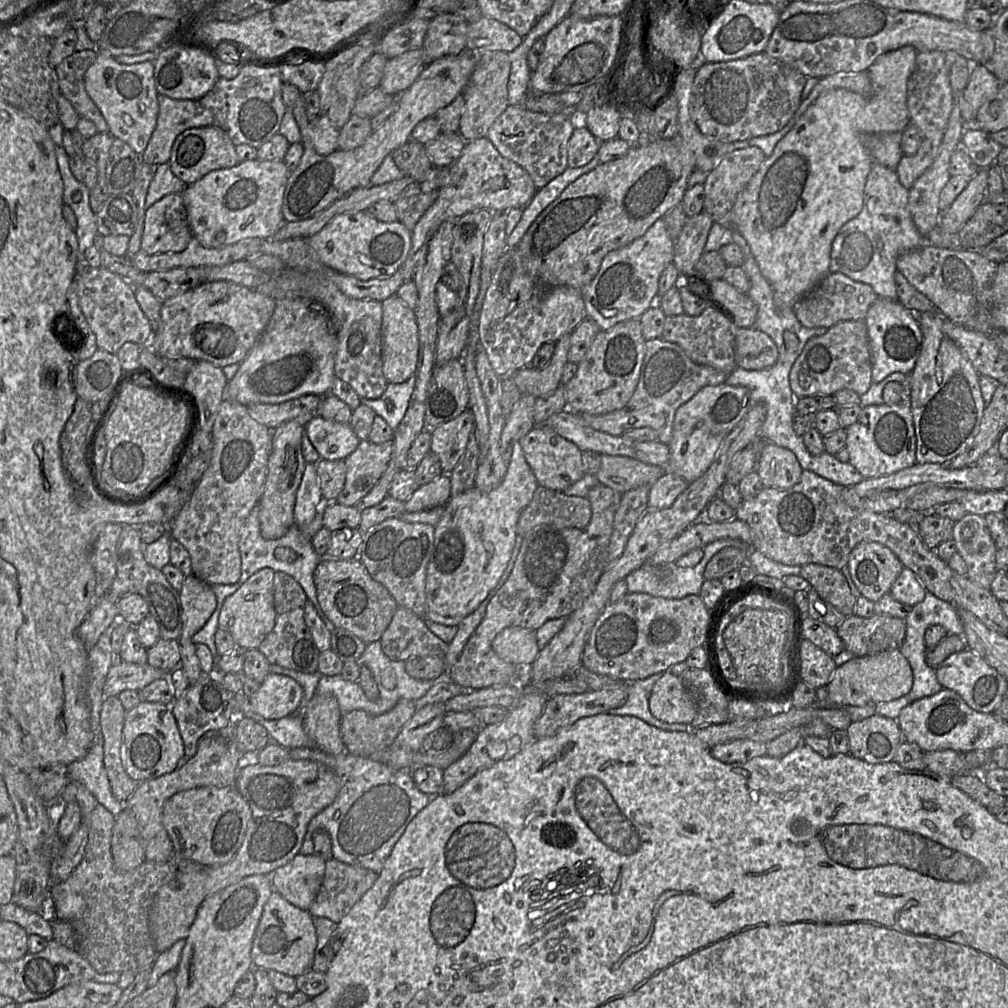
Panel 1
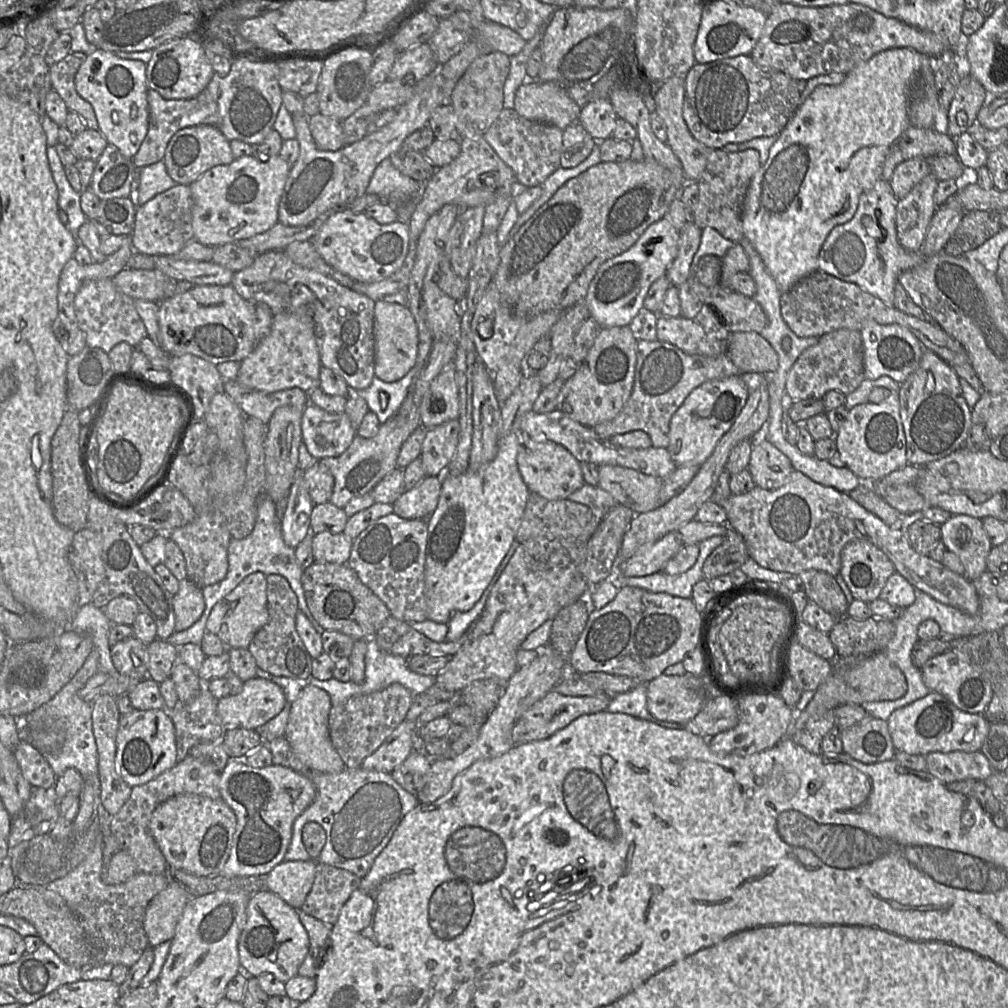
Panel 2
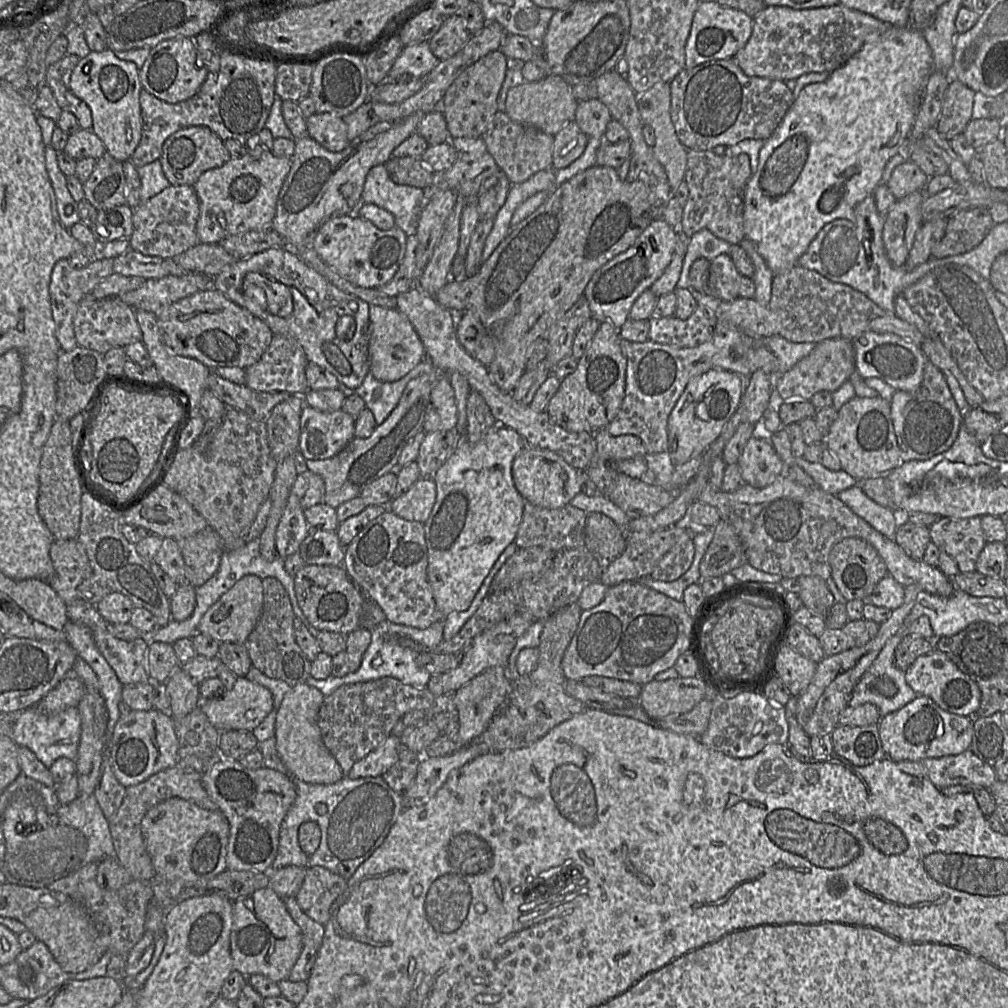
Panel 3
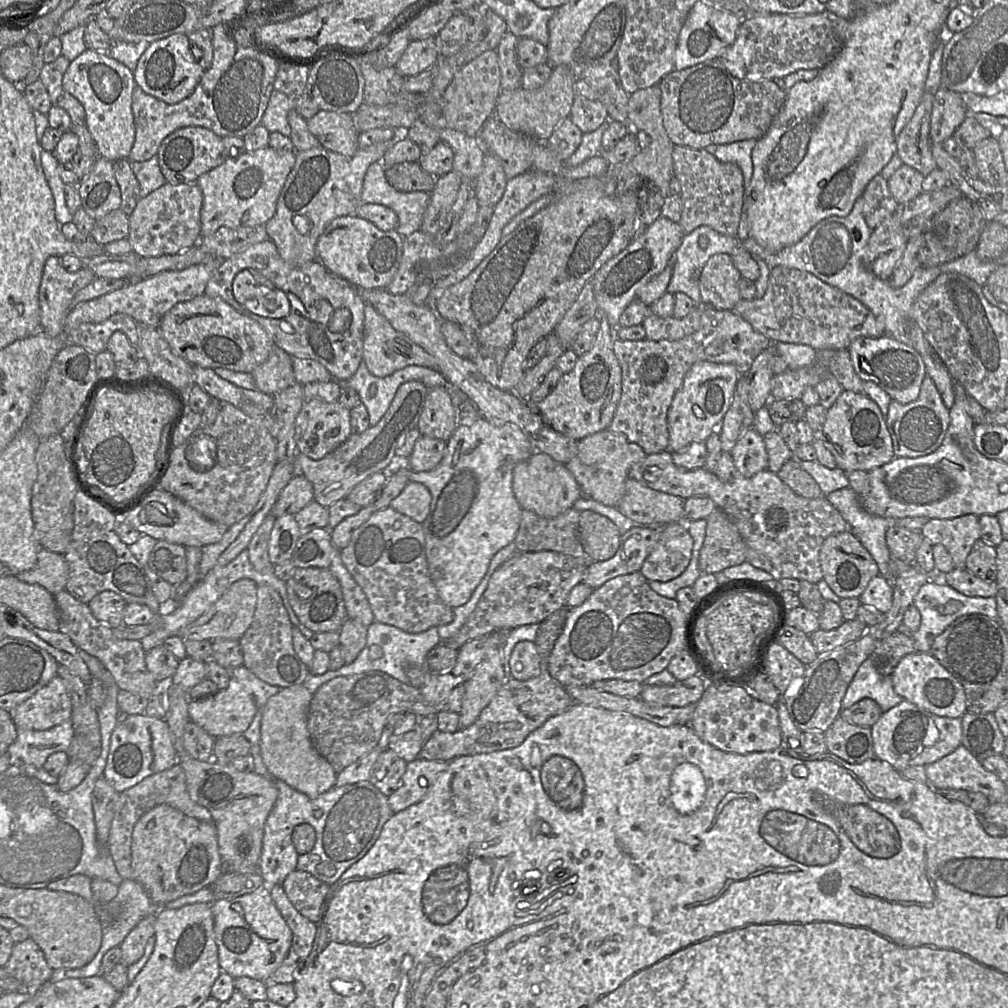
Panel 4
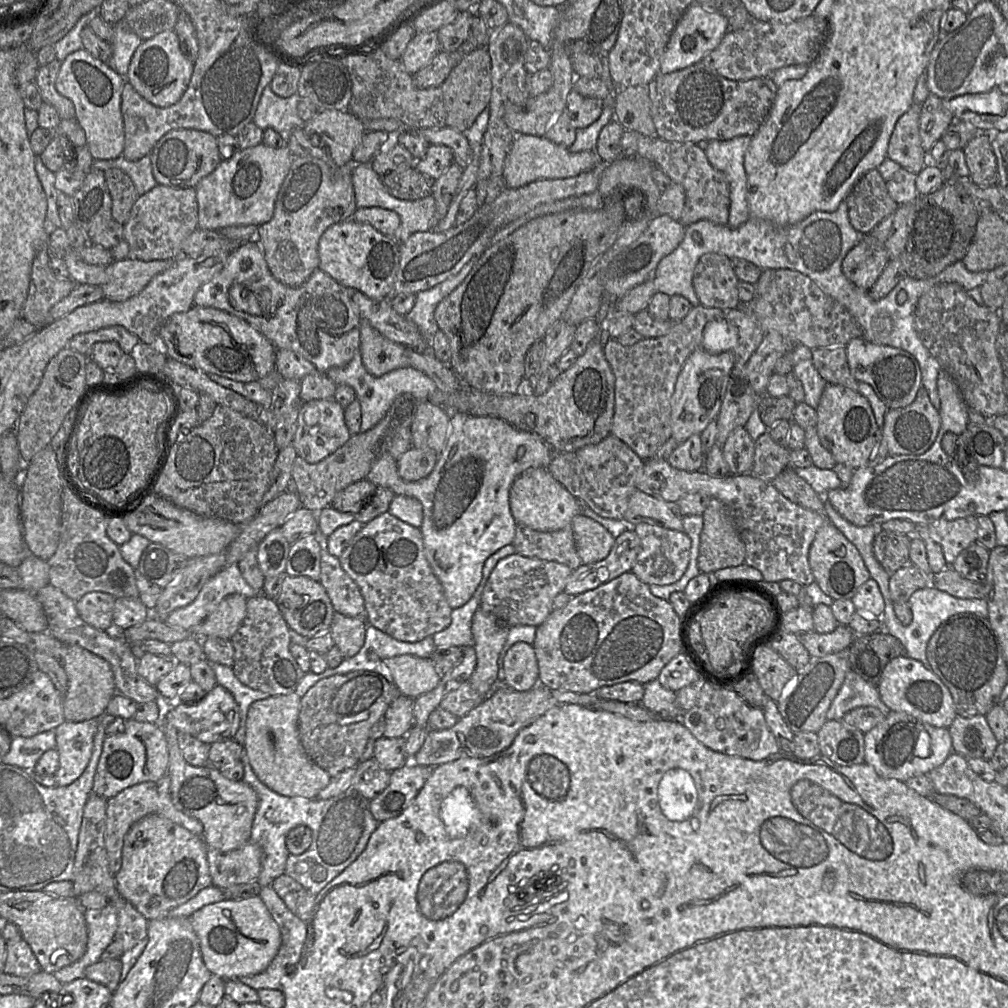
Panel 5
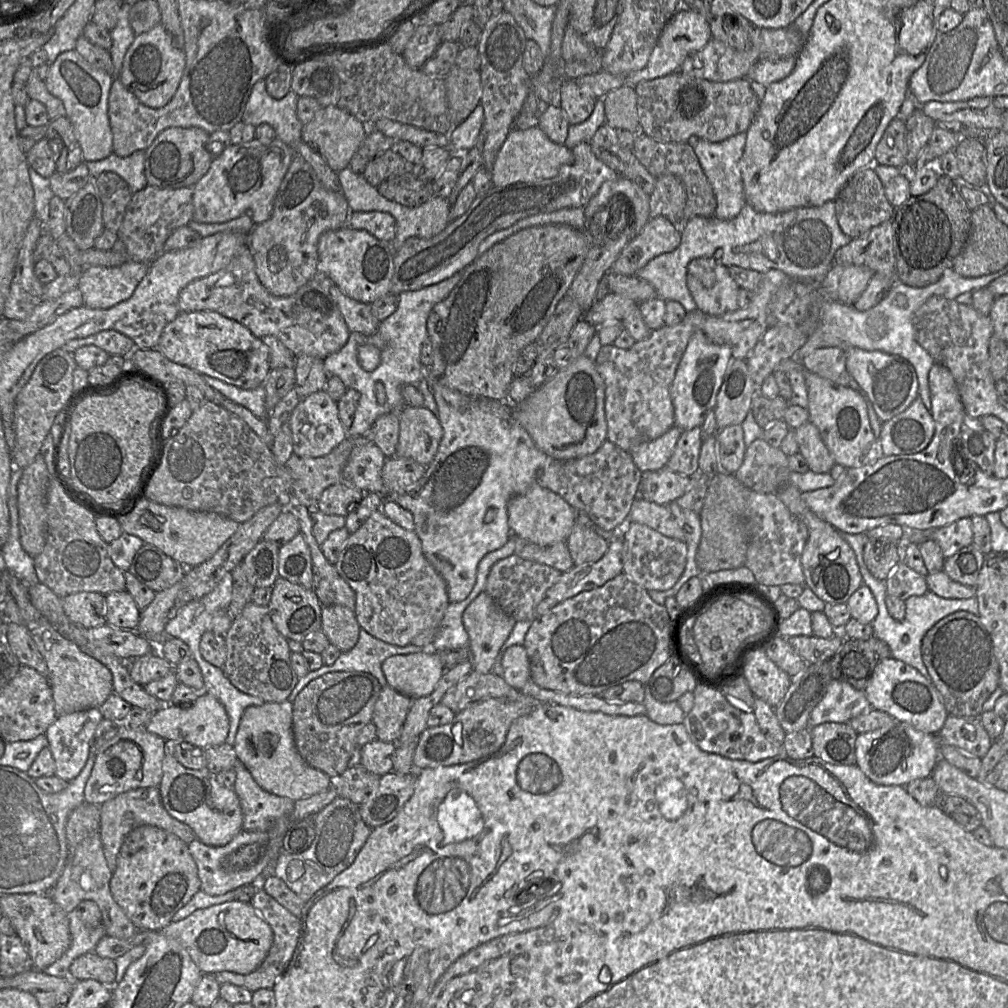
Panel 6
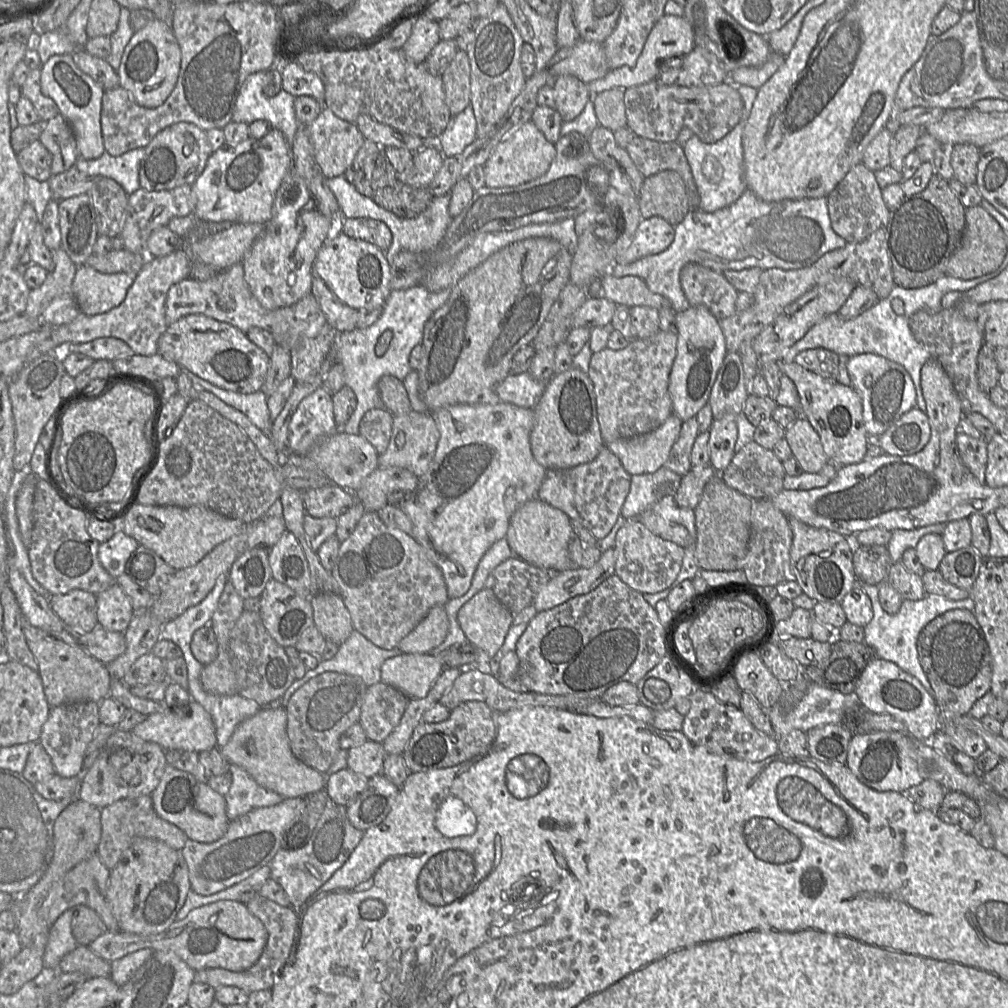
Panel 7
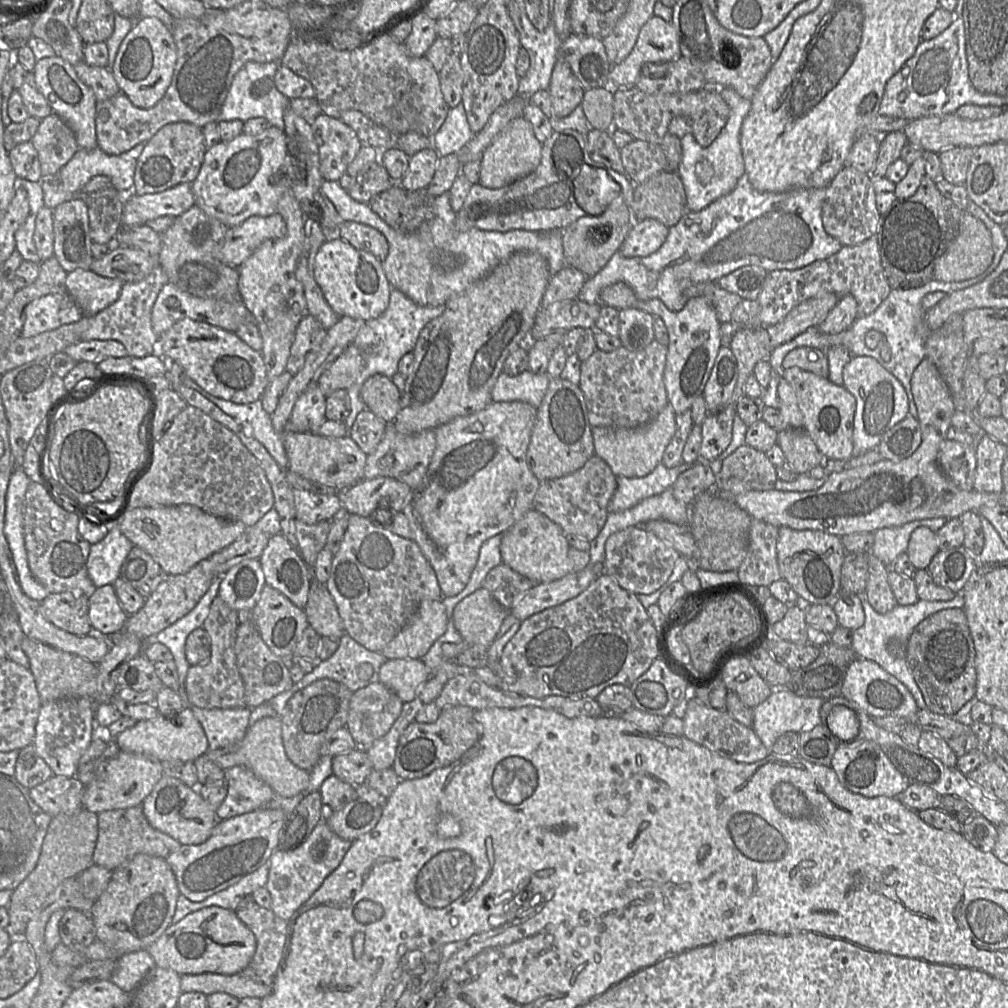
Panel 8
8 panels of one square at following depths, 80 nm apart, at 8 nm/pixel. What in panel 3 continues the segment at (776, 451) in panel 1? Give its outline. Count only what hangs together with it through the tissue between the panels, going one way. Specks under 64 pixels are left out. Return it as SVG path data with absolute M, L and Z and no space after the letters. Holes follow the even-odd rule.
M761 437L748 440L737 464L744 482L754 488L764 488L780 475L786 477L787 468L770 442Z

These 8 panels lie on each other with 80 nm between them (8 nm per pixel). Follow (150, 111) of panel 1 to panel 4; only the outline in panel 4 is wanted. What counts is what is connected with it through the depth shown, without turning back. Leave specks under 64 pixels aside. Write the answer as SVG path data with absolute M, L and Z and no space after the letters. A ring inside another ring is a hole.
M86 48L70 62L62 85L84 106L86 126L95 142L98 156L112 162L127 159L135 140L132 94L136 82L133 71L109 53Z

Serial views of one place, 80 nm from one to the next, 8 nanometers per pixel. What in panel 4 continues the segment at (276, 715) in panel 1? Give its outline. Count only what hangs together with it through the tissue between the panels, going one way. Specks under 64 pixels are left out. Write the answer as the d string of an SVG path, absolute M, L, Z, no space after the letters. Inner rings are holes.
M231 678L226 688L218 690L215 694L191 700L188 707L189 719L214 738L242 734L251 725L257 711L253 695L234 678Z

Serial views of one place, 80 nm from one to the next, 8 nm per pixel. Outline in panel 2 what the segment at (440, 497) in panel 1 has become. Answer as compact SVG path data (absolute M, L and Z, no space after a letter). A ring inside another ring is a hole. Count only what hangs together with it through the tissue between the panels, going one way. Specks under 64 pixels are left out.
M443 475L426 476L416 486L405 491L392 504L393 513L407 520L426 520L437 507Z

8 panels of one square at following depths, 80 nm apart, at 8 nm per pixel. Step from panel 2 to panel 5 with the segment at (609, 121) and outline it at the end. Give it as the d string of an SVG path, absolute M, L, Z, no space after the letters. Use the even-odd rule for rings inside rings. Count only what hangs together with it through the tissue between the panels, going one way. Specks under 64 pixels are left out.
M574 89L567 96L566 111L571 124L576 128L586 128L594 123L603 110L603 100L584 97Z

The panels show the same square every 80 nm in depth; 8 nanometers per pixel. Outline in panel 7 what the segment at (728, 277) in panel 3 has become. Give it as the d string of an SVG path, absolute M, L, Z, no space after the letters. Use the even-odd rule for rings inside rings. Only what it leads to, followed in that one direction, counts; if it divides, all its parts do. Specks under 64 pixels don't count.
M690 262L680 272L680 283L691 306L706 307L718 320L737 312L738 291L723 273Z

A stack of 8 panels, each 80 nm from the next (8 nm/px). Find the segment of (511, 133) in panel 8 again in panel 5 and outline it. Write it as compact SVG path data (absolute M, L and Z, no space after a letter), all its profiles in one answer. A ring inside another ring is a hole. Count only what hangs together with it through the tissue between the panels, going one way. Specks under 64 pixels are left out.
M514 134L514 139L504 162L502 178L506 187L518 188L544 179L561 179L590 171L603 162L596 151L571 152L550 141L546 136Z

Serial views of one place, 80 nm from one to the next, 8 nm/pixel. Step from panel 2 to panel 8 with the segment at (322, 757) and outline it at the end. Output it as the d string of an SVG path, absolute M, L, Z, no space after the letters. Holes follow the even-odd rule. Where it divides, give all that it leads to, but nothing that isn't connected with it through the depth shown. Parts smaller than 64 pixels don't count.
M263 717L247 728L241 741L216 750L208 750L206 756L224 770L233 766L250 769L277 795L283 797L304 795L309 784L310 773L294 765L288 758L283 745L281 726L281 717Z

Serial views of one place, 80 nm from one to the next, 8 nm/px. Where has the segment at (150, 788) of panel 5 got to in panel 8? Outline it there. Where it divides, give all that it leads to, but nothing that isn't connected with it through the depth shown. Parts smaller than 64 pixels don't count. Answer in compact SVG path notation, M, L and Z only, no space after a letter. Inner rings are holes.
M141 805L97 814L98 835L92 863L111 871L122 866L137 854L166 858L180 847L180 843L155 828L146 819Z

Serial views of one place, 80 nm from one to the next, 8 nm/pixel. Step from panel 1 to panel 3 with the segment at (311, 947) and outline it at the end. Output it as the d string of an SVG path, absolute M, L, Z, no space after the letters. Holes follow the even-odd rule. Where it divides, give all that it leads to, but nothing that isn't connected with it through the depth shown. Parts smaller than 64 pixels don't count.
M267 886L232 900L232 909L230 949L234 970L245 977L260 974L276 983L288 979L302 950L302 933L283 899Z

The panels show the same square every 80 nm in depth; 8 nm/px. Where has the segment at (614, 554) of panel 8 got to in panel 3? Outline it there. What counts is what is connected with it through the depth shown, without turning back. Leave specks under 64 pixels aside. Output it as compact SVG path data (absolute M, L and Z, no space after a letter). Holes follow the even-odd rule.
M693 539L680 540L660 559L650 577L664 582L677 580L690 568L694 554Z

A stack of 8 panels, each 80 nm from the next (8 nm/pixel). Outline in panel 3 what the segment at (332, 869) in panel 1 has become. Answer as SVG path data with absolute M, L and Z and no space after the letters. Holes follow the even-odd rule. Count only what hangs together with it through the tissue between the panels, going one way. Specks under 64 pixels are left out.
M308 866L295 900L306 915L325 927L330 918L331 907L346 885L344 877L324 867Z

